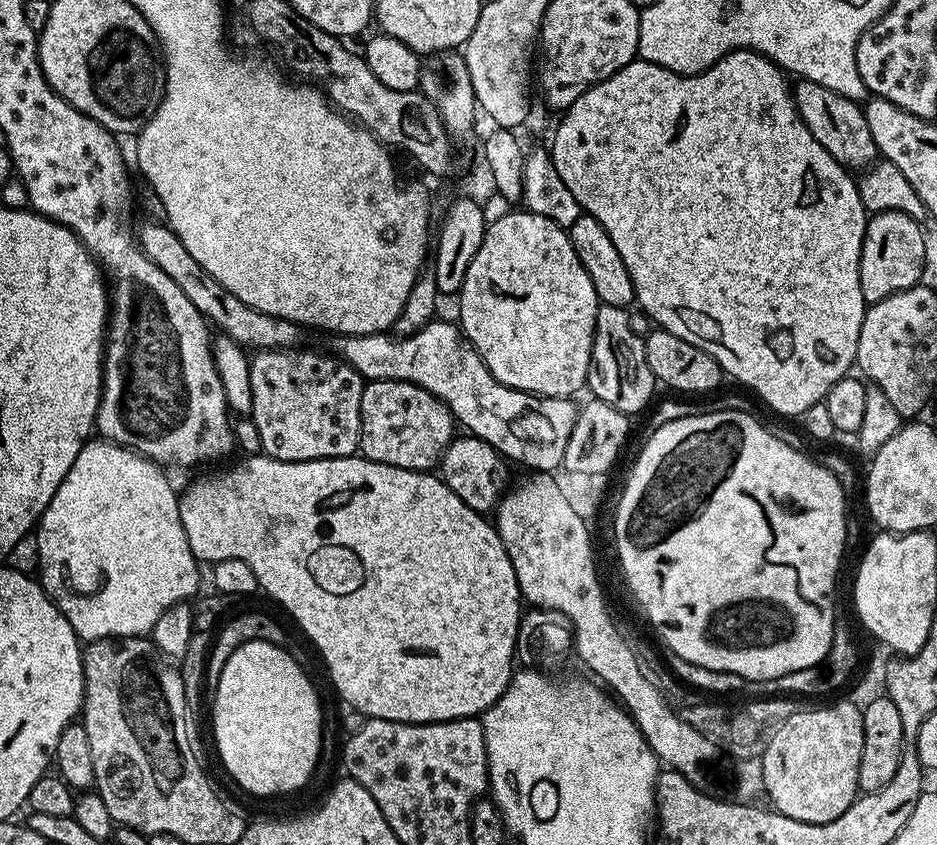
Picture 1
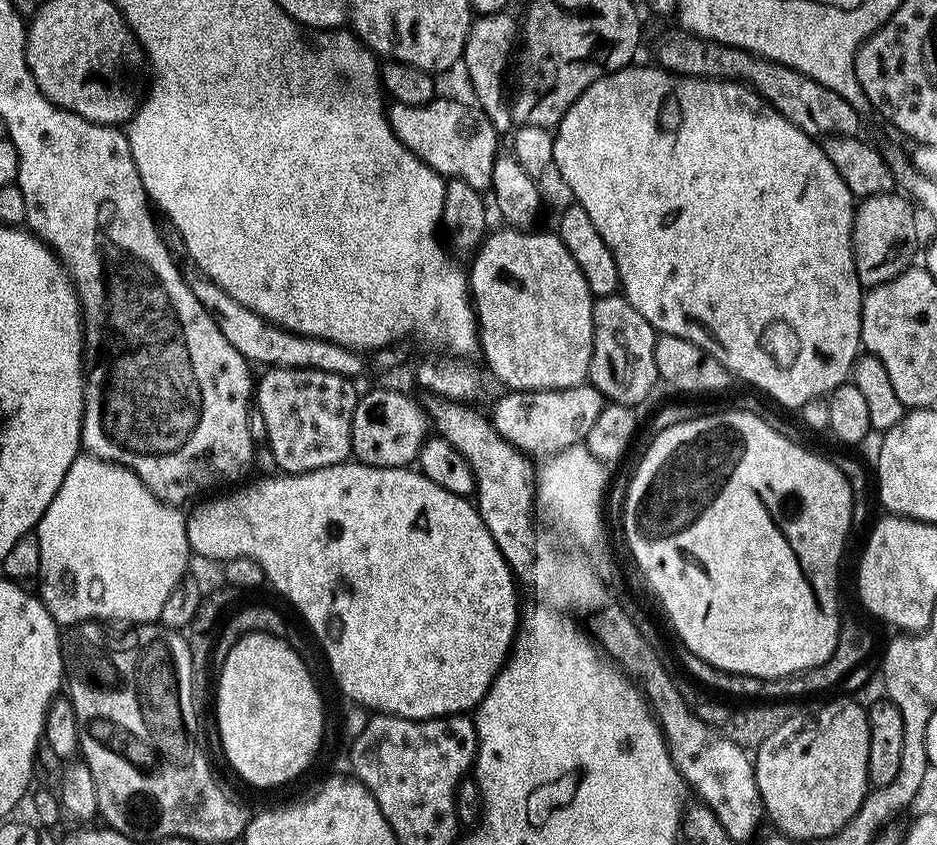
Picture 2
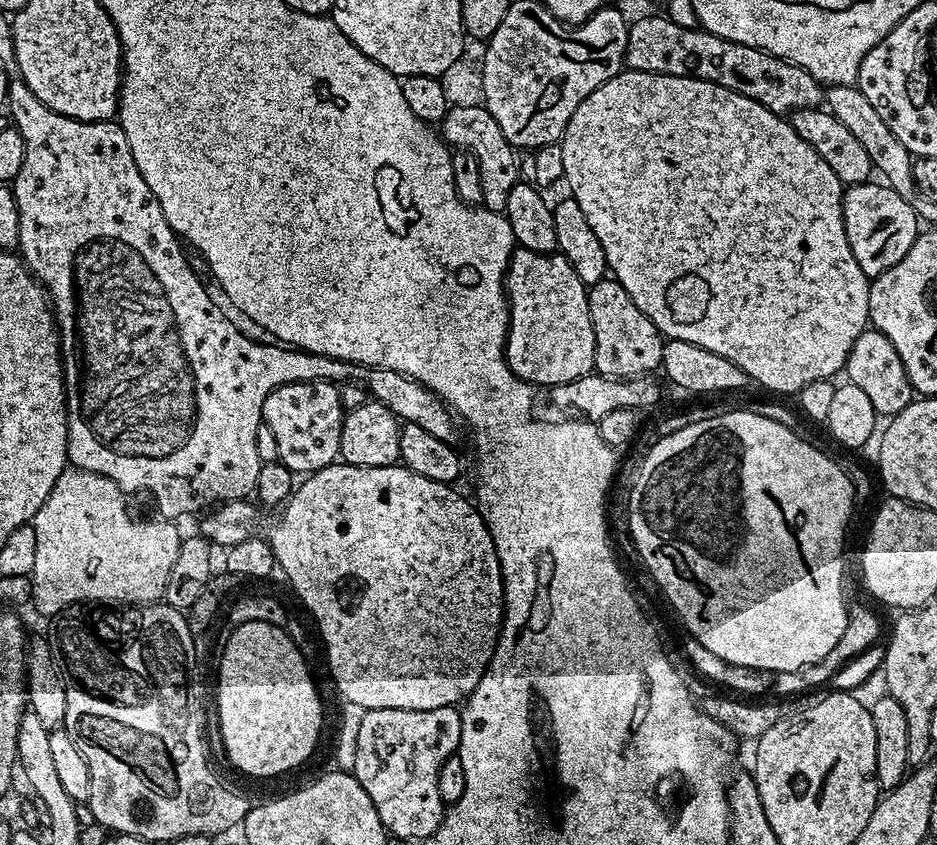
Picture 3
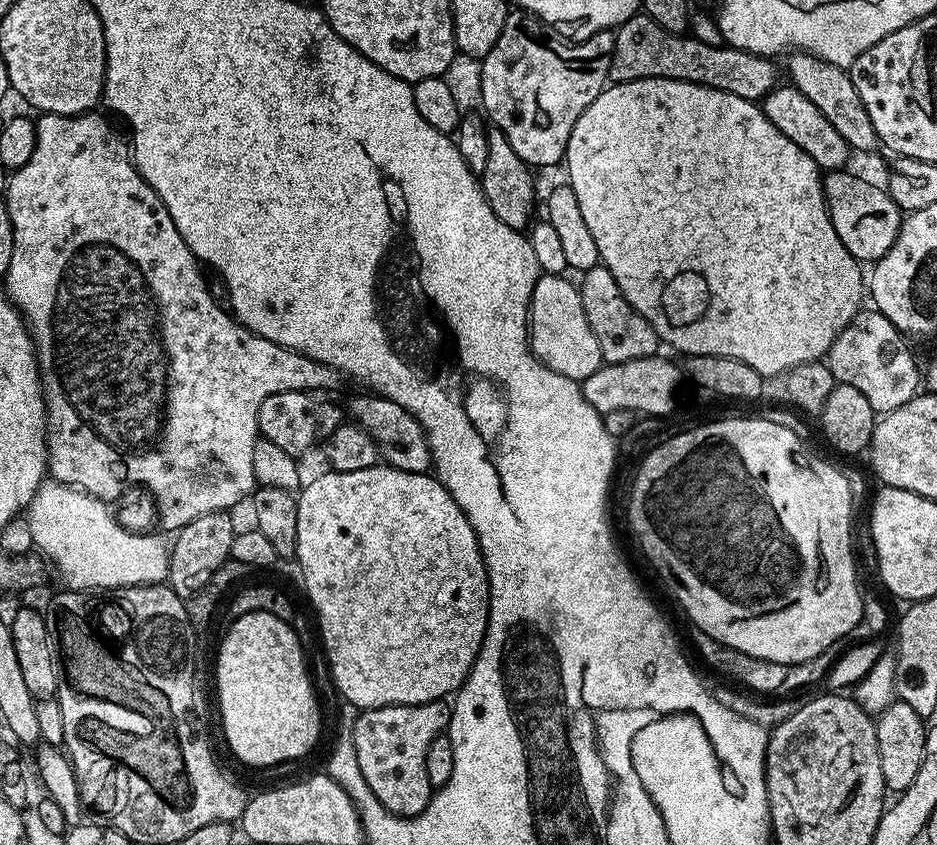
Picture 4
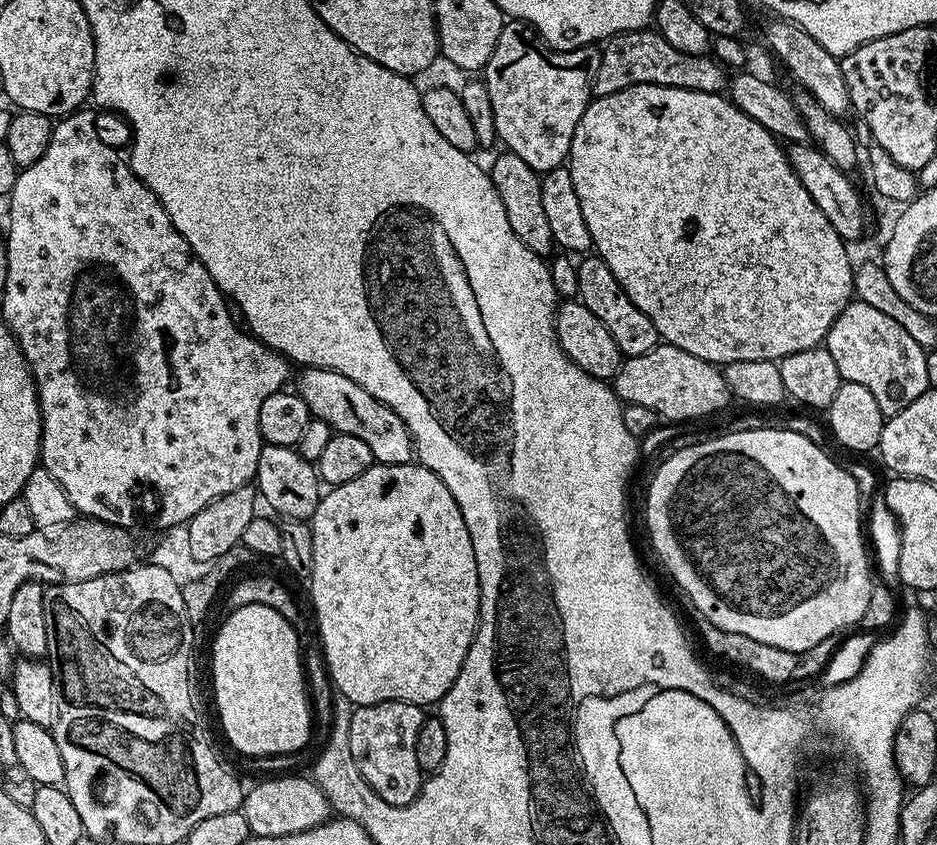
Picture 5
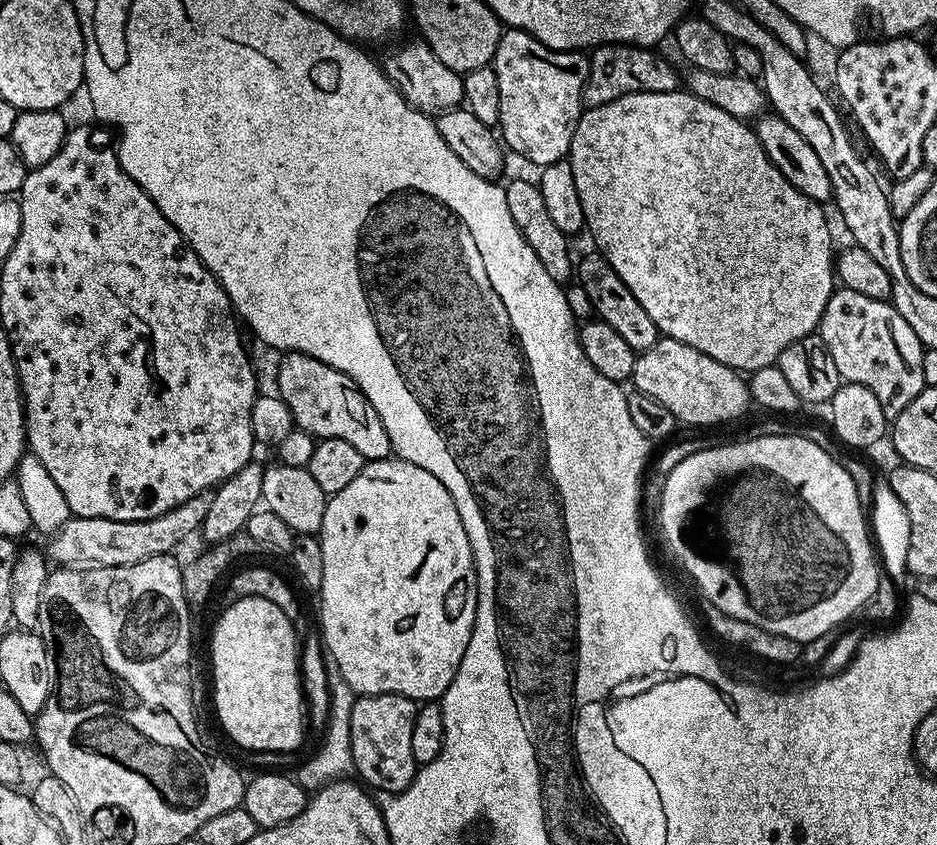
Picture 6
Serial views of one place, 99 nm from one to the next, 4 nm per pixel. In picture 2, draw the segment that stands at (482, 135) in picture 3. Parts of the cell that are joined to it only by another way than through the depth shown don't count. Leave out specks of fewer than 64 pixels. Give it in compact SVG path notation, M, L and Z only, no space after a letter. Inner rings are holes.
M433 98L422 106L389 103L386 108L388 124L394 134L422 162L426 162L448 180L470 182L474 190L484 194L491 189L491 175L498 155L501 137L490 118L476 104L464 105L454 100Z

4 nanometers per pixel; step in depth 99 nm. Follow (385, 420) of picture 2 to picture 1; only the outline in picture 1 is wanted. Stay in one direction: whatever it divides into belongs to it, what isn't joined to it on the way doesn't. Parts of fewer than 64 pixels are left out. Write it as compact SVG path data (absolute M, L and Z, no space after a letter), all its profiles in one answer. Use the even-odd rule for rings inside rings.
M370 380L362 394L362 434L359 455L365 460L405 468L411 472L432 470L454 439L452 412L434 394L397 380Z

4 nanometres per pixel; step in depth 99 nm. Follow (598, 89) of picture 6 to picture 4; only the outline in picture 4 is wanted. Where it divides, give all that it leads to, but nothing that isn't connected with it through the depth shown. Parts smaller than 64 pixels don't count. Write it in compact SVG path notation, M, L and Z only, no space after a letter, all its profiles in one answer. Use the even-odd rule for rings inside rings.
M631 16L614 32L616 41L610 58L609 81L613 84L634 82L642 78L670 78L691 84L710 86L738 94L753 102L763 101L764 95L777 87L776 68L766 56L743 52L727 46L708 46L691 34L677 34L662 30L649 16Z

